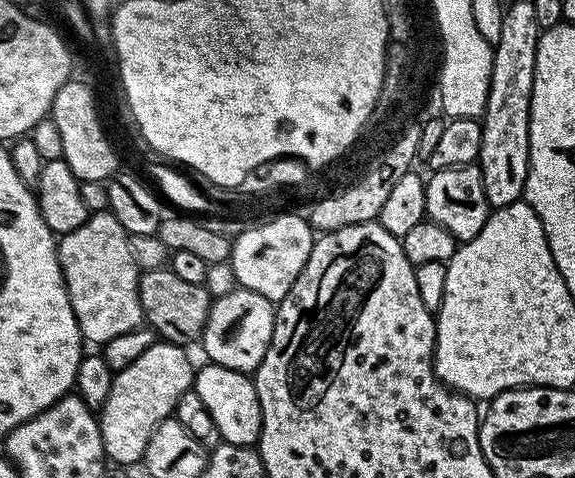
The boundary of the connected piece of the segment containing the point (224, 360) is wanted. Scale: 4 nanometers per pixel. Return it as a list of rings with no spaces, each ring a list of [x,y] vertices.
[[[243,286],[227,293],[227,297],[212,300],[209,304],[205,332],[200,337],[200,342],[205,343],[204,358],[227,369],[246,373],[256,372],[257,366],[263,361],[271,345],[271,333],[275,329],[276,316],[275,305],[271,300],[254,291],[248,291]]]

